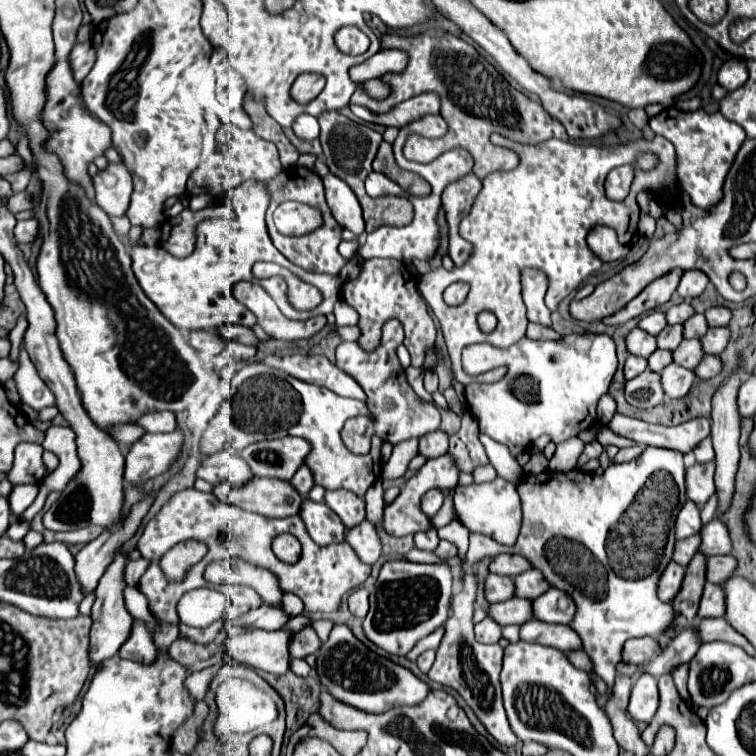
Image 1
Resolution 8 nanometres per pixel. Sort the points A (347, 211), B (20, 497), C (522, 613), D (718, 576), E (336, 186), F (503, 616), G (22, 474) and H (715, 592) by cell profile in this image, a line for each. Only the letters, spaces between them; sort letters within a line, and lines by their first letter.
A E
B
C F
D
G
H

